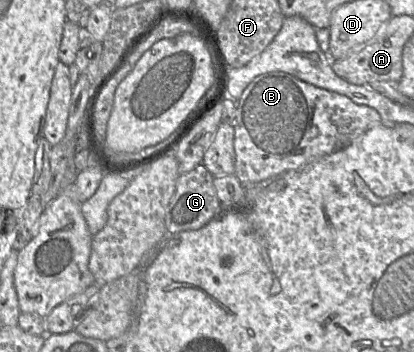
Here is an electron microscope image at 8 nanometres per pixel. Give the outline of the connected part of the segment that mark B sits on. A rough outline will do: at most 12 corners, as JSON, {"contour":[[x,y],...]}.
{"contour":[[280,71],[236,102],[251,187],[329,157],[375,109]]}

